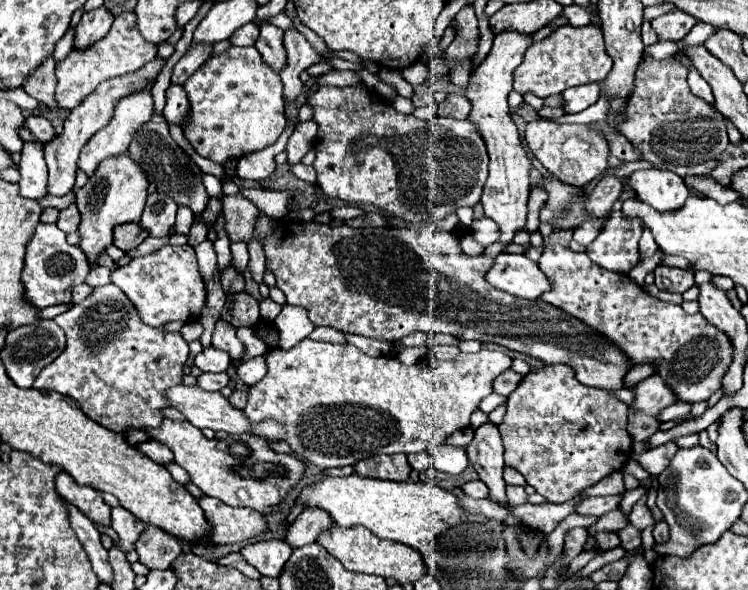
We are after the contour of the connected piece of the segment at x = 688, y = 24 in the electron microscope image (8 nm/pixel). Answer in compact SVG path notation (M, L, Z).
M676 9L668 15L660 15L660 17L652 19L650 25L652 25L654 33L658 35L658 41L678 41L696 25L696 19L692 15Z

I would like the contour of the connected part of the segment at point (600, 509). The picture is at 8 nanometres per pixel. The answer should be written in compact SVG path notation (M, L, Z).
M612 495L612 497L590 497L590 499L582 499L576 505L576 513L578 515L594 515L600 517L612 509L616 509L620 505L620 497Z

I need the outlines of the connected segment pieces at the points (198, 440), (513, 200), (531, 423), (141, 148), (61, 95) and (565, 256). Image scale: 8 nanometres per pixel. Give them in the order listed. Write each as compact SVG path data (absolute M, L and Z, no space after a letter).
M162 419L160 427L156 427L156 429L146 427L144 431L150 435L150 439L160 441L162 445L166 445L172 451L174 463L178 463L182 469L186 469L192 483L204 495L216 497L232 507L250 507L260 513L270 513L286 497L286 493L300 481L300 477L304 473L304 463L298 457L274 453L266 445L266 441L256 435L228 435L226 439L206 439L202 435L202 431L192 427L188 421L172 421L172 419Z
M504 31L494 37L492 49L486 55L486 59L470 73L468 85L462 91L466 99L472 103L470 111L470 121L474 127L480 131L488 155L490 155L490 177L484 185L484 195L482 195L482 205L484 213L498 223L500 237L498 243L512 243L516 233L526 227L526 215L528 215L528 193L530 193L530 169L532 163L526 157L526 151L520 143L516 123L510 117L510 107L508 107L508 93L512 91L512 73L514 69L522 63L524 51L530 45L528 35L520 35L516 31Z
M546 365L542 369L534 369L508 397L504 419L498 425L504 445L504 463L522 473L526 483L532 485L550 503L564 503L584 487L598 483L602 477L626 465L632 451L632 439L626 433L626 415L626 403L618 401L604 389L582 385L570 367Z
M154 111L152 119L148 123L144 123L144 127L140 127L140 131L136 131L136 135L132 137L132 143L128 147L128 155L134 161L138 161L146 179L152 181L160 193L172 195L172 199L178 205L190 207L194 215L200 215L206 209L210 197L202 183L202 171L190 159L190 155L180 145L174 143L174 139L170 137L170 131L168 131L168 123L162 113Z
M124 13L120 17L114 19L110 33L100 39L94 47L90 47L88 51L72 51L60 65L56 65L56 101L62 109L74 109L80 105L80 101L84 97L88 97L102 81L124 75L124 73L132 73L138 67L146 65L150 59L154 59L158 53L158 47L148 43L146 39L142 39L140 31L136 29L136 17L134 13Z
M562 245L544 247L538 267L552 283L552 289L540 297L542 301L566 311L568 315L580 319L582 323L610 339L626 355L626 359L630 359L632 367L652 363L656 373L672 387L672 391L676 391L676 401L708 401L710 395L720 389L720 379L732 361L732 345L728 337L720 329L712 327L700 313L688 315L680 305L664 303L658 297L652 297L650 293L642 291L642 287L636 285L628 275L606 271L592 263L586 253L576 253Z

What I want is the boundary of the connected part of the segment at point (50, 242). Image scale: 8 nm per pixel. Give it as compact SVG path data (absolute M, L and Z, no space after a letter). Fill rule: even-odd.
M38 223L32 239L26 245L26 261L22 283L26 287L26 299L44 309L48 305L70 303L72 289L86 281L90 265L86 261L84 251L78 245L70 245L66 241L66 233L56 223Z

